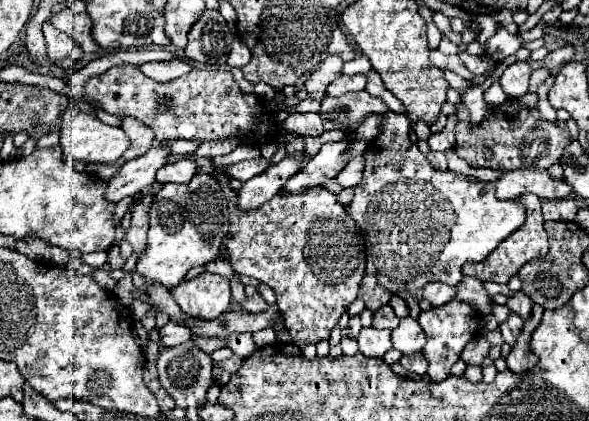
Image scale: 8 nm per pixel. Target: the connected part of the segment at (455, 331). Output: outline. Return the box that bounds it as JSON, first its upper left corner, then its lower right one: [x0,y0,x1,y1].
[419,299,479,382]

